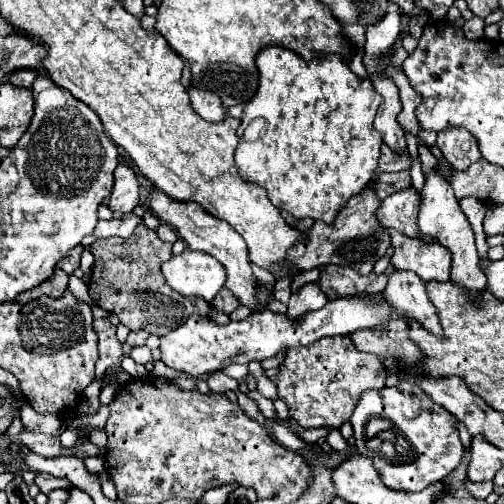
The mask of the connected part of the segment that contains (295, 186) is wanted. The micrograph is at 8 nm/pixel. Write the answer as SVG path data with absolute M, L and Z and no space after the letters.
M266 46L256 56L256 68L260 76L258 90L244 106L238 128L240 144L236 148L236 166L242 178L262 184L268 190L270 202L288 210L294 218L314 218L330 224L346 200L374 178L382 136L374 130L372 122L382 104L382 96L374 90L370 78L356 76L348 60L340 54L306 62L292 50Z

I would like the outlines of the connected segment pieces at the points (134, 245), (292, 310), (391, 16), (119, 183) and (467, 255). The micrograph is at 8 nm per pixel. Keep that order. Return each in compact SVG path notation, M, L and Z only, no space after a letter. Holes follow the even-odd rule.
M140 224L130 238L100 238L92 244L92 254L96 258L94 268L90 272L90 296L96 306L104 308L106 312L112 312L120 318L124 326L130 330L146 328L150 334L162 336L166 332L172 332L174 328L182 326L190 314L198 312L200 316L210 314L210 304L204 302L198 296L180 296L174 292L160 270L160 266L170 260L172 256L172 244L162 242L154 230L148 230L144 224ZM150 296L166 296L166 298L150 298Z
M308 282L304 284L298 292L292 294L290 302L288 302L288 316L290 318L298 318L302 312L310 312L310 310L318 310L328 302L328 298L324 296L324 292L320 290L320 286L316 282Z
M388 4L386 16L374 24L374 28L366 28L366 54L364 54L364 66L366 70L370 70L370 60L374 60L374 56L378 56L378 52L386 52L386 48L390 48L390 44L394 44L394 40L400 36L400 8L396 4Z
M118 164L114 172L114 188L110 194L108 208L116 214L128 214L138 206L138 180L132 168L126 164Z
M436 168L426 172L424 188L420 190L420 210L418 210L418 226L420 236L434 238L442 246L446 246L452 254L452 266L450 266L450 280L472 290L482 292L486 288L486 276L482 276L482 270L478 268L478 250L474 244L474 232L470 228L470 222L466 214L462 212L458 198L452 192L452 186L438 174Z

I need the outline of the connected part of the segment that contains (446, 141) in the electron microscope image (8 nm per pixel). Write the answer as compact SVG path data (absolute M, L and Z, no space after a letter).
M448 128L438 132L436 146L456 170L466 170L472 162L480 160L478 144L466 128Z

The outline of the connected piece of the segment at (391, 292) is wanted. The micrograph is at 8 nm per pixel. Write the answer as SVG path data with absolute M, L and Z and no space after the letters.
M394 272L388 278L384 296L404 320L416 320L424 330L442 338L442 326L434 304L426 294L426 286L414 272Z

